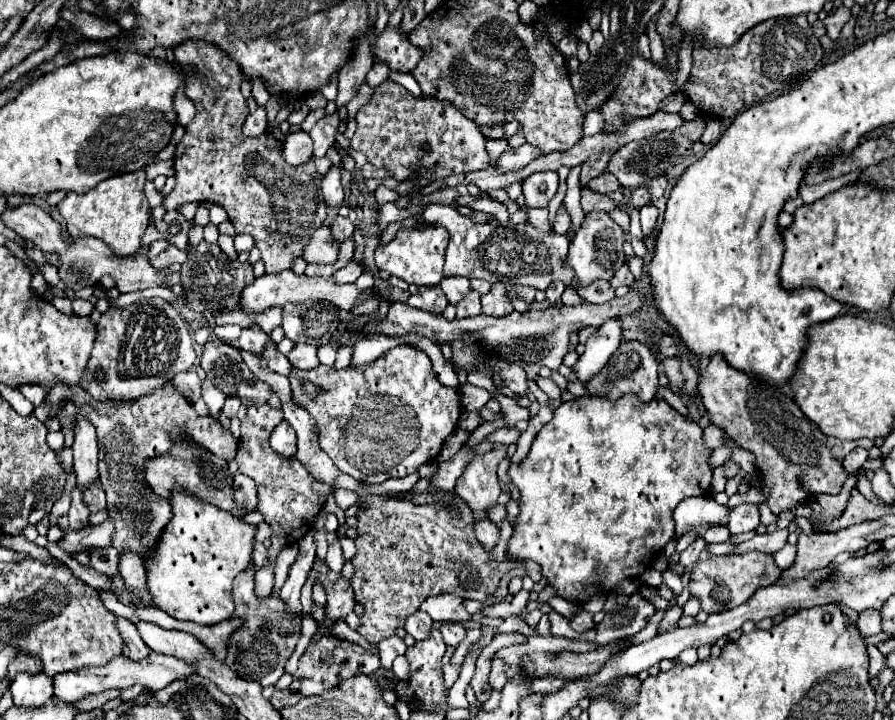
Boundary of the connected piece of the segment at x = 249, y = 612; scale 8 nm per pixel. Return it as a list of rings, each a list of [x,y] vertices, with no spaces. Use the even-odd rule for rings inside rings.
[[[251,562],[251,566],[233,580],[235,612],[231,618],[241,620],[241,626],[237,630],[233,630],[233,634],[229,638],[225,664],[229,668],[233,668],[245,680],[259,680],[261,686],[273,686],[283,676],[285,662],[289,660],[289,656],[293,654],[293,650],[301,638],[303,614],[289,612],[285,608],[285,602],[281,602],[279,594],[277,596],[269,594],[265,598],[257,596],[255,594],[255,572],[257,572],[257,568]],[[283,618],[289,618],[293,622],[293,632],[289,632],[289,636],[277,636],[277,632],[273,632],[273,620],[283,620]],[[259,624],[271,624],[271,626],[259,626]]]

